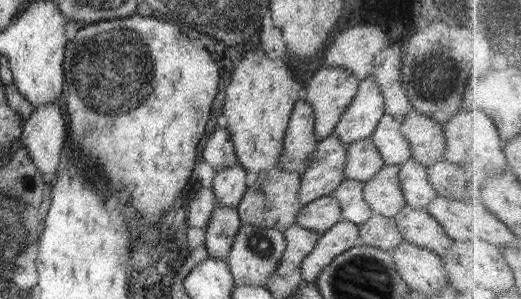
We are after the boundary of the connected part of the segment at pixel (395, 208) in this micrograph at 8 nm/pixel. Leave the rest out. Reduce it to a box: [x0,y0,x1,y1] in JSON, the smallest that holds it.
[363,165,407,218]

